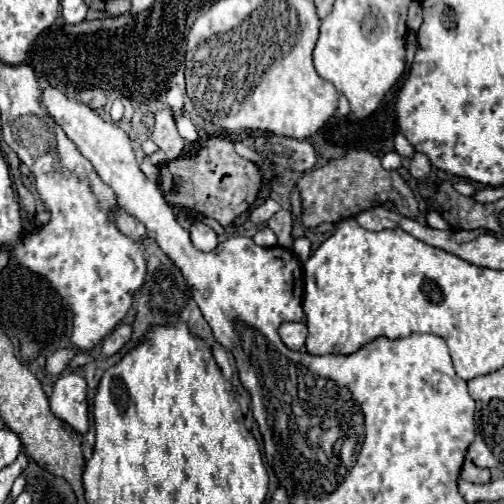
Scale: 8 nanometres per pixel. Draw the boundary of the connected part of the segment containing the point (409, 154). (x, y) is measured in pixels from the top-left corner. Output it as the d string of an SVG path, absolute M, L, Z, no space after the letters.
M396 135L394 137L394 149L404 159L412 159L414 157L414 147L408 143L408 139L404 139L404 135Z

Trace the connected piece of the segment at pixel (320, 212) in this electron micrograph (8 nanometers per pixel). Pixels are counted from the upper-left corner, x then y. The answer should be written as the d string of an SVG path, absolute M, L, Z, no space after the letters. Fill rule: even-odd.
M350 149L342 157L328 161L322 167L316 167L304 173L298 181L298 189L302 195L302 223L306 227L318 227L322 223L338 223L348 217L356 217L360 211L392 203L398 213L410 219L418 219L418 201L406 181L398 175L398 171L386 171L380 165L380 159L370 151Z

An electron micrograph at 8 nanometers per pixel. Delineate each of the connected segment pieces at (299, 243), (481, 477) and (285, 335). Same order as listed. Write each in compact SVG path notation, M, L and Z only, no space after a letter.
M306 237L296 239L294 245L292 245L292 253L294 253L302 263L308 261L308 257L310 257L310 253L312 253L312 243L310 243L310 239L306 239Z
M464 463L460 477L464 481L470 481L470 483L490 483L490 471L480 469L480 467L472 465L472 463Z
M282 323L280 329L280 339L284 345L292 351L300 351L306 343L306 325L304 323Z

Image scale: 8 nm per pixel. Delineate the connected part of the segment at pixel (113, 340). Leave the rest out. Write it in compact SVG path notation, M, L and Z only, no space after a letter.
M118 325L104 341L102 341L102 353L104 355L114 355L118 349L124 347L124 343L130 339L132 327L130 325Z

